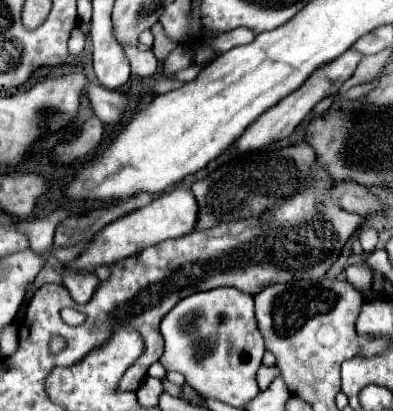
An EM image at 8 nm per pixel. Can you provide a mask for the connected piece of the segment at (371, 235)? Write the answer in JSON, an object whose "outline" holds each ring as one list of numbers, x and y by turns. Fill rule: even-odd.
{"outline":[[361,226,359,228,359,240,361,240,361,246,365,252,373,252,375,244,377,244,377,232,369,226]]}

